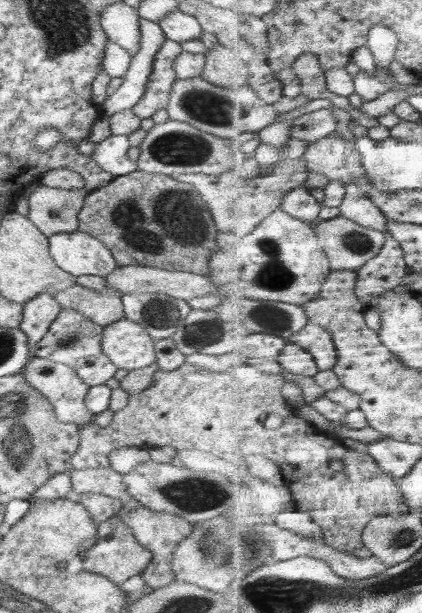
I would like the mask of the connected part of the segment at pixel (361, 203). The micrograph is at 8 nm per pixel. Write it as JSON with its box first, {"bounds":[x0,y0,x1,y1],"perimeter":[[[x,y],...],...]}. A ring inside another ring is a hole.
{"bounds":[340,184,389,231],"perimeter":[[[357,184],[347,187],[347,195],[340,206],[342,216],[354,219],[366,227],[373,227],[380,231],[389,231],[389,219],[373,199]]]}

